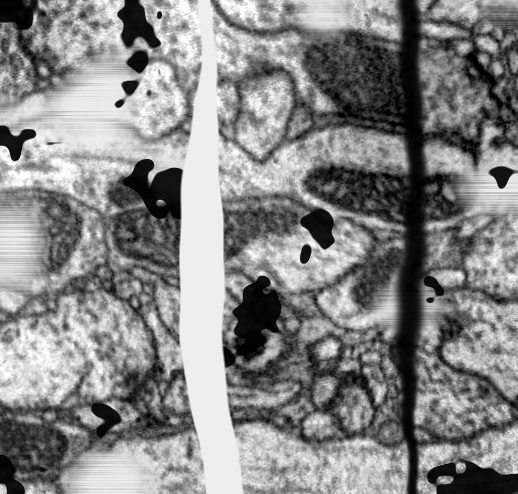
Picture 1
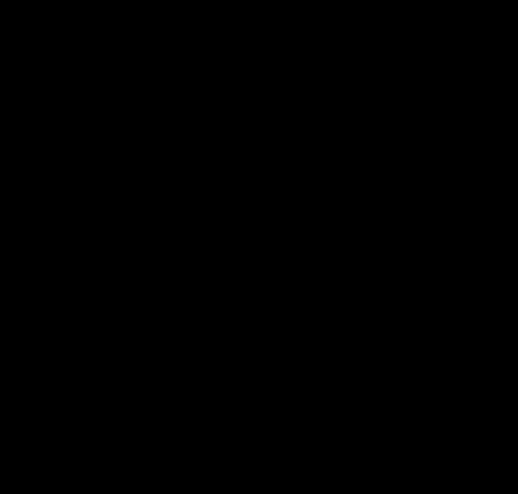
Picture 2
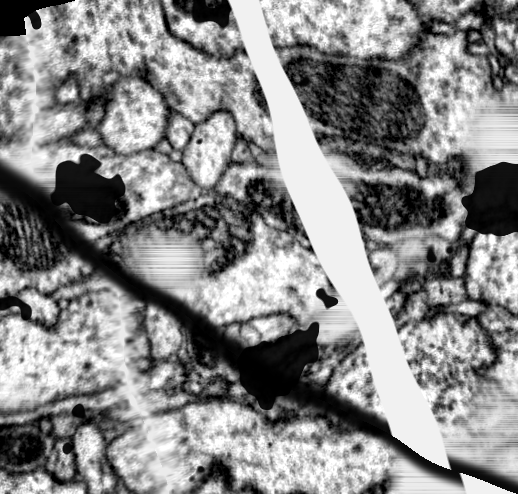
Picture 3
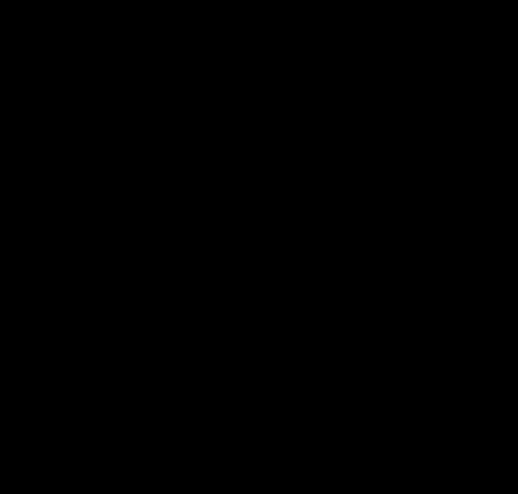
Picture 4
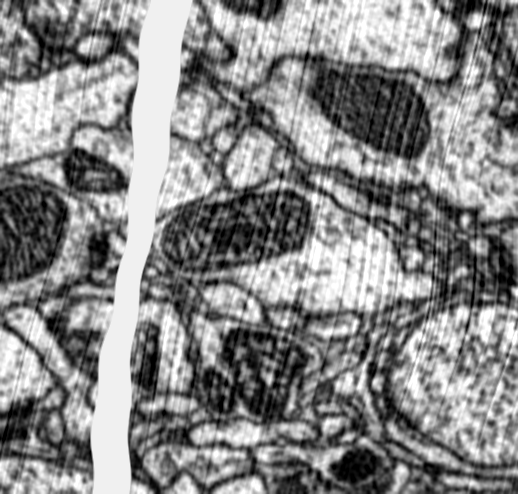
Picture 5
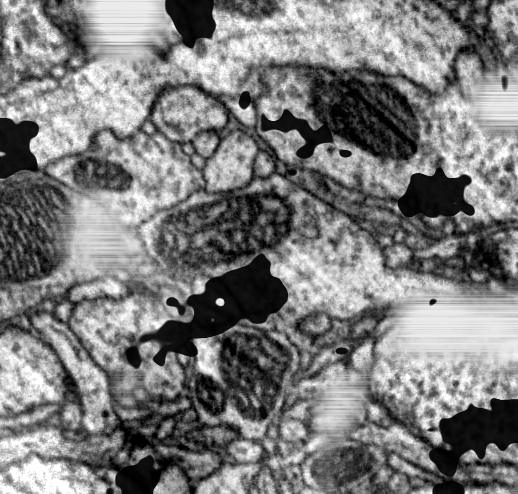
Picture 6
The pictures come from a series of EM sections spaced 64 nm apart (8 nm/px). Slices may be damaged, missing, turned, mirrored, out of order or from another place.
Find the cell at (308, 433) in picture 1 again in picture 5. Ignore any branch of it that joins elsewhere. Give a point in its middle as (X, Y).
(329, 426)

